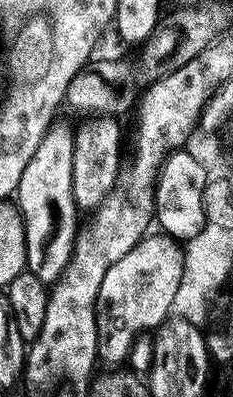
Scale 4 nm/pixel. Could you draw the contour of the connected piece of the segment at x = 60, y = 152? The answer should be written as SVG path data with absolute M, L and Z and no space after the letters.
M62 119L53 122L35 150L16 190L16 203L24 217L27 270L46 284L55 283L72 256L80 225L79 208L73 197L73 151L75 130Z

